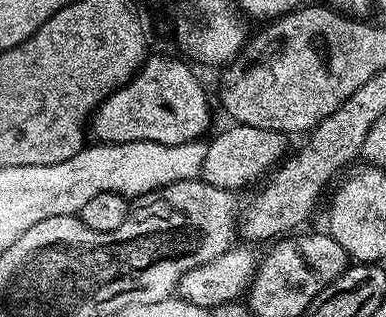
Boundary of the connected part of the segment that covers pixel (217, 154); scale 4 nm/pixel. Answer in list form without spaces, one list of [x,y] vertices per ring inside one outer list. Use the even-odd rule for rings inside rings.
[[[236,123],[230,126],[230,129],[223,130],[213,142],[210,140],[206,144],[200,180],[220,189],[241,191],[244,185],[249,185],[252,181],[260,182],[286,156],[287,137],[286,134],[277,133],[274,129]]]

